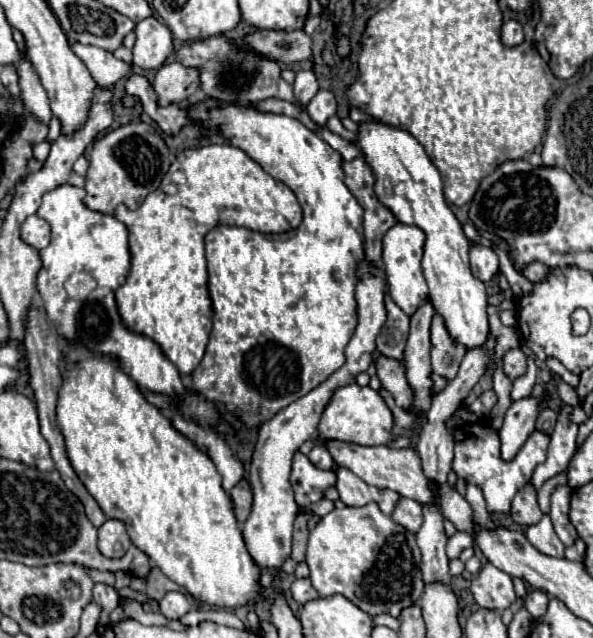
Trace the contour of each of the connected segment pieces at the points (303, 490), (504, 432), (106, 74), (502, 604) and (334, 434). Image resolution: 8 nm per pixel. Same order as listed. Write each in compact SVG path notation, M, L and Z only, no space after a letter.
M299 450L293 454L291 464L291 486L295 492L297 506L309 506L313 502L319 502L329 486L335 486L337 474L335 470L321 470L311 464L311 460L301 454Z
M527 396L521 400L515 400L507 414L505 414L505 422L501 428L501 456L505 460L511 460L517 450L525 444L525 440L529 438L529 434L535 430L535 420L539 414L539 408L543 402L547 402L549 396L545 398L535 398L535 396Z
M73 42L71 50L77 58L81 58L81 62L89 68L93 80L103 88L113 86L119 78L127 78L131 74L131 64L117 60L111 52L105 52L103 48Z
M487 562L477 578L471 582L471 594L473 600L487 610L503 612L515 602L515 590L511 576L499 568L495 568L491 562Z
M349 384L339 388L333 394L333 400L325 408L321 422L319 422L319 438L321 440L343 440L363 446L377 446L387 444L391 440L393 430L393 414L389 406L385 404L383 396L377 390L371 390L369 386Z

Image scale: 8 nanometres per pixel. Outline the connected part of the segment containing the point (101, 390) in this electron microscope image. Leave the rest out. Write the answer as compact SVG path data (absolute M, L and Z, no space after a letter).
M73 344L71 352L63 354L63 388L59 392L59 402L57 402L57 424L65 436L65 444L67 444L67 456L77 472L77 476L81 478L81 482L85 484L85 488L89 490L89 494L97 500L97 504L101 506L101 510L105 512L107 518L119 518L127 524L127 534L131 538L131 542L141 548L159 568L165 576L169 576L175 584L179 584L181 588L185 588L193 598L203 600L211 606L219 606L219 608L241 608L241 606L253 606L257 602L257 594L259 594L259 576L261 576L261 568L257 566L257 562L251 558L251 554L245 548L243 542L243 534L239 528L239 522L235 518L233 512L233 502L231 496L223 490L221 486L221 474L217 472L215 464L209 460L209 456L205 456L203 452L197 452L197 448L193 448L193 442L189 442L181 432L177 432L173 428L173 424L169 422L169 418L165 418L161 412L157 412L157 408L153 408L145 396L139 392L139 386L129 380L129 376L125 376L125 372L119 370L117 360L109 360L105 356L97 356L93 352L89 352L87 348L81 348L79 344Z

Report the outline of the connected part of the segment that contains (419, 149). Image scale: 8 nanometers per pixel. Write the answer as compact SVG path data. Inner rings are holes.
M379 120L361 122L355 144L363 152L367 166L375 174L377 198L393 212L393 216L399 222L417 226L425 232L423 274L429 284L431 304L433 304L435 312L439 316L443 316L449 334L457 342L465 344L467 348L485 344L487 334L489 334L487 290L485 290L485 284L471 274L469 254L467 254L471 242L465 238L461 222L455 218L455 214L451 212L451 208L445 200L443 180L441 180L439 170L433 166L433 162L425 154L423 146L407 130L387 126ZM385 174L389 174L393 178L393 196L387 196L383 192Z

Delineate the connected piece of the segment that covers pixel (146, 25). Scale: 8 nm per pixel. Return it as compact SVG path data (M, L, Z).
M145 18L135 26L135 46L133 46L133 66L143 70L157 70L173 54L171 30L157 18Z

